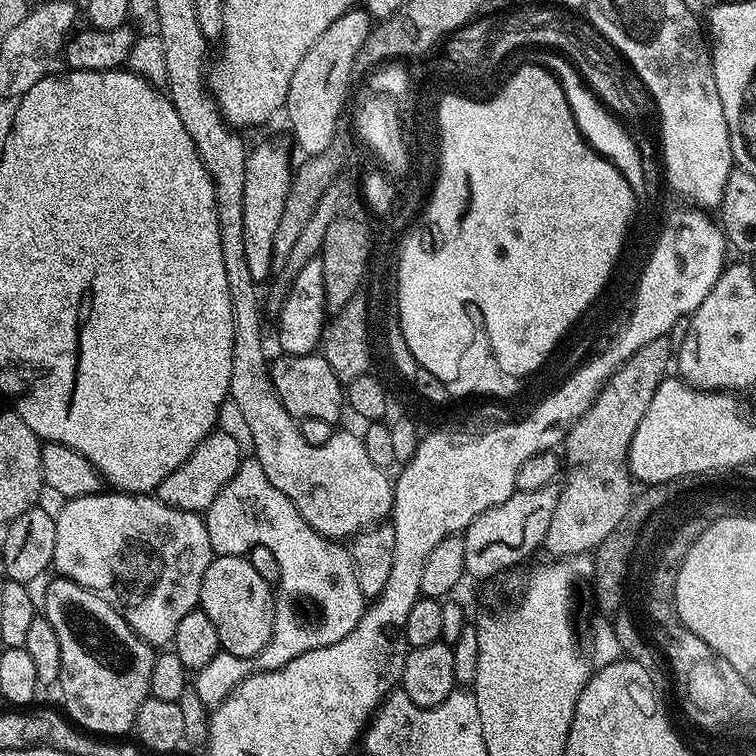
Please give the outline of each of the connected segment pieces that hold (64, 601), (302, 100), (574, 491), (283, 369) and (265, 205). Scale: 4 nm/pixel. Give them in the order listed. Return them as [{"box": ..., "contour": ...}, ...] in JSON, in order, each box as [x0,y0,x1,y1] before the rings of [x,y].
[{"box":[42,578,157,738],"contour":[[[55,578],[48,584],[48,589],[44,592],[44,604],[42,600],[42,614],[54,626],[54,630],[58,634],[58,642],[62,645],[62,670],[58,681],[58,689],[60,688],[60,696],[64,699],[63,711],[66,713],[67,719],[71,723],[79,726],[83,731],[89,734],[99,734],[104,738],[120,738],[123,732],[131,733],[136,726],[136,715],[138,714],[138,706],[142,706],[142,702],[148,699],[150,695],[150,674],[154,671],[154,662],[157,653],[152,645],[143,640],[131,626],[126,622],[123,611],[119,607],[116,608],[108,600],[103,600],[99,591],[91,588],[83,588],[78,582],[66,580],[63,578]]]},{"box":[286,7,373,157],"contour":[[[363,7],[351,8],[342,18],[330,22],[322,38],[318,38],[318,42],[306,50],[306,58],[298,62],[298,70],[294,70],[294,78],[290,78],[286,113],[292,136],[305,157],[326,152],[331,146],[343,106],[350,97],[348,83],[354,80],[354,60],[373,27],[373,17]]]},{"box":[542,339,673,558],"contour":[[[667,339],[655,340],[642,346],[642,350],[635,352],[609,380],[604,381],[604,389],[568,429],[562,441],[563,455],[566,457],[565,480],[560,488],[558,506],[554,506],[554,518],[550,518],[550,530],[546,530],[542,545],[543,551],[552,555],[549,557],[580,558],[583,552],[591,553],[607,538],[605,533],[608,529],[615,530],[618,522],[626,518],[626,510],[630,510],[634,499],[634,481],[628,470],[630,442],[634,438],[634,430],[638,430],[638,422],[642,422],[642,414],[646,414],[646,406],[650,406],[650,398],[654,398],[654,390],[658,390],[658,386],[665,380],[667,372],[664,371],[670,368],[673,356],[673,349]]]},{"box":[270,354,346,425],"contour":[[[287,354],[277,355],[277,360],[273,359],[270,364],[274,390],[286,406],[286,410],[291,416],[296,417],[297,421],[306,418],[322,418],[322,422],[330,422],[335,425],[343,412],[346,412],[346,388],[340,379],[330,370],[330,362],[322,354],[309,354],[307,356],[290,356]]]},{"box":[242,144,294,282],"contour":[[[260,144],[249,151],[246,162],[246,195],[242,201],[242,234],[246,242],[246,262],[250,275],[258,282],[264,282],[267,276],[273,275],[274,234],[278,231],[282,210],[286,210],[286,198],[293,175],[294,164],[288,161],[288,152],[282,145]]]}]

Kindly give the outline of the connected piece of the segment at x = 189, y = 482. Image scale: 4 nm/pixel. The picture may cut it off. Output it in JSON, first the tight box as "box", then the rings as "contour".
{"box":[154,430,242,514],"contour":[[[213,430],[209,432],[207,438],[192,452],[192,456],[186,458],[186,462],[182,462],[182,466],[178,466],[178,470],[174,470],[174,474],[167,476],[158,485],[154,493],[157,500],[162,501],[163,504],[171,508],[195,512],[197,514],[203,513],[208,509],[210,502],[214,502],[214,498],[218,498],[222,486],[226,486],[226,482],[230,482],[230,478],[234,478],[234,474],[238,470],[242,459],[239,442],[230,433],[220,431]]]}

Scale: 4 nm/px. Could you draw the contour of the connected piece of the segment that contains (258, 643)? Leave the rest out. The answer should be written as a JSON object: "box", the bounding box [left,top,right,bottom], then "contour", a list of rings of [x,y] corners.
{"box":[199,555,274,660],"contour":[[[247,555],[216,556],[210,562],[206,574],[202,574],[199,611],[214,622],[218,630],[221,649],[238,658],[252,660],[270,642],[272,637],[272,617],[274,615],[273,589],[250,566]]]}

